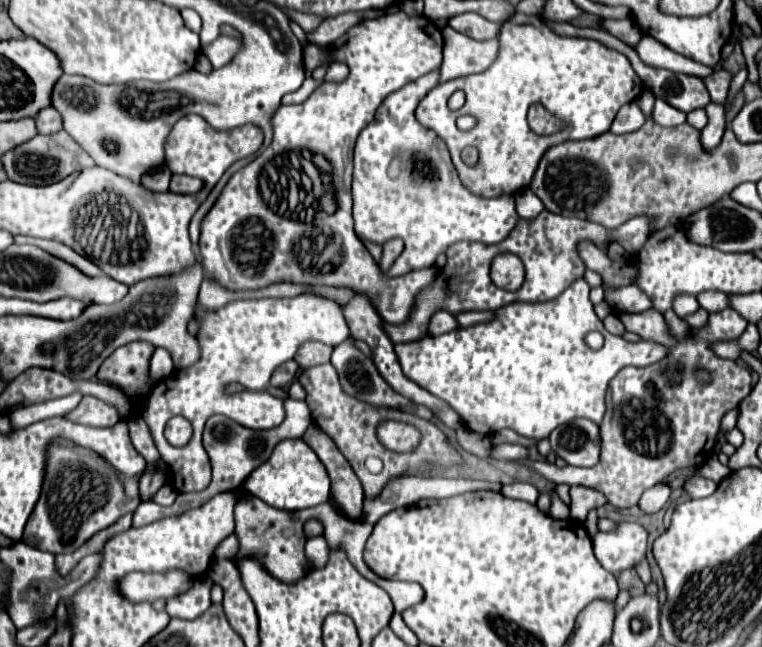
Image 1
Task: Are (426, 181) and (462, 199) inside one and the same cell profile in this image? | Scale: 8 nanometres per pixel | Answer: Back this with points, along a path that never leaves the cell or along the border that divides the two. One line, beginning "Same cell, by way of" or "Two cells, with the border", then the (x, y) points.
Same cell, by way of (455, 202)

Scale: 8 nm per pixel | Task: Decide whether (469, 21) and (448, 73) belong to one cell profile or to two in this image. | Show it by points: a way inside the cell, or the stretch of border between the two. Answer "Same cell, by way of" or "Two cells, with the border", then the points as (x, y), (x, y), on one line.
Two cells, with the border (449, 25), (454, 30), (466, 34), (466, 36), (477, 41), (499, 39)

